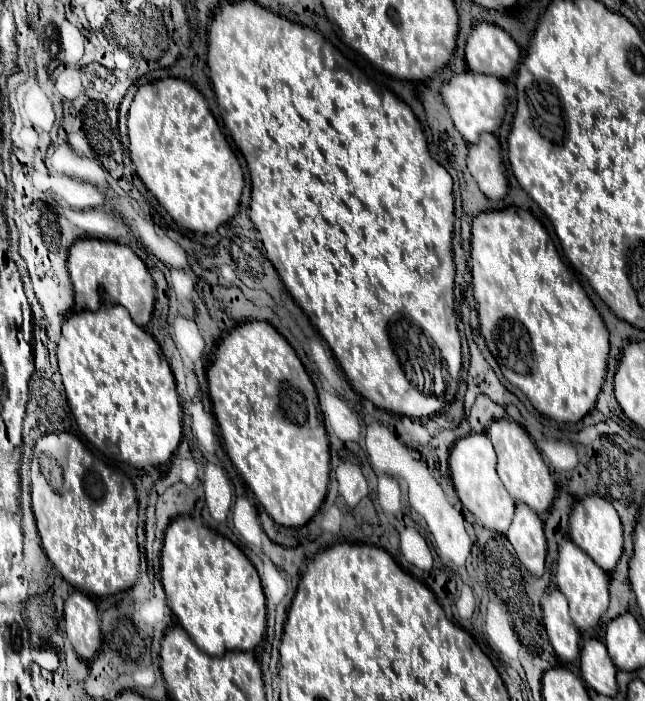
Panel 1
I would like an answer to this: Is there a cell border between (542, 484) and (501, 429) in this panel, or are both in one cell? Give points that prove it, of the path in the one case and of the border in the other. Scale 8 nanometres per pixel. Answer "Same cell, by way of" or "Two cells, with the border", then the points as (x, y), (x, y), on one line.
Same cell, by way of (530, 468)

